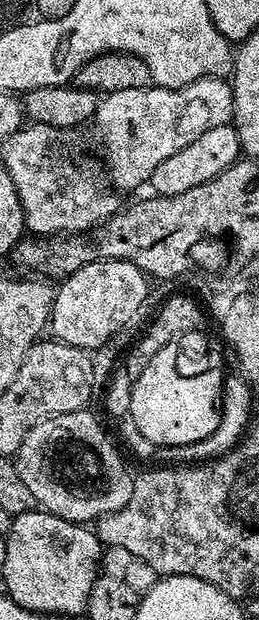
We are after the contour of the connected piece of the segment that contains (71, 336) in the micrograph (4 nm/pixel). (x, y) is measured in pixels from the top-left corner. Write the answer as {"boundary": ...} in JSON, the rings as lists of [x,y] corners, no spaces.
{"boundary":[[[130,261],[87,263],[56,286],[48,328],[64,345],[94,351],[107,344],[140,311],[149,293],[148,283],[146,273]]]}

